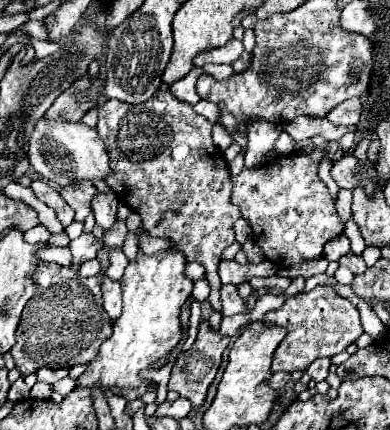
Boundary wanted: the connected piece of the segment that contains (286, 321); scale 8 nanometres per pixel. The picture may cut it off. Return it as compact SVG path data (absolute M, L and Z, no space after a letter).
M318 285L310 293L298 293L294 297L286 297L284 305L276 311L268 311L262 323L286 329L286 337L274 351L272 373L306 371L306 367L314 359L334 357L362 335L358 309L346 297L340 297L332 285Z

